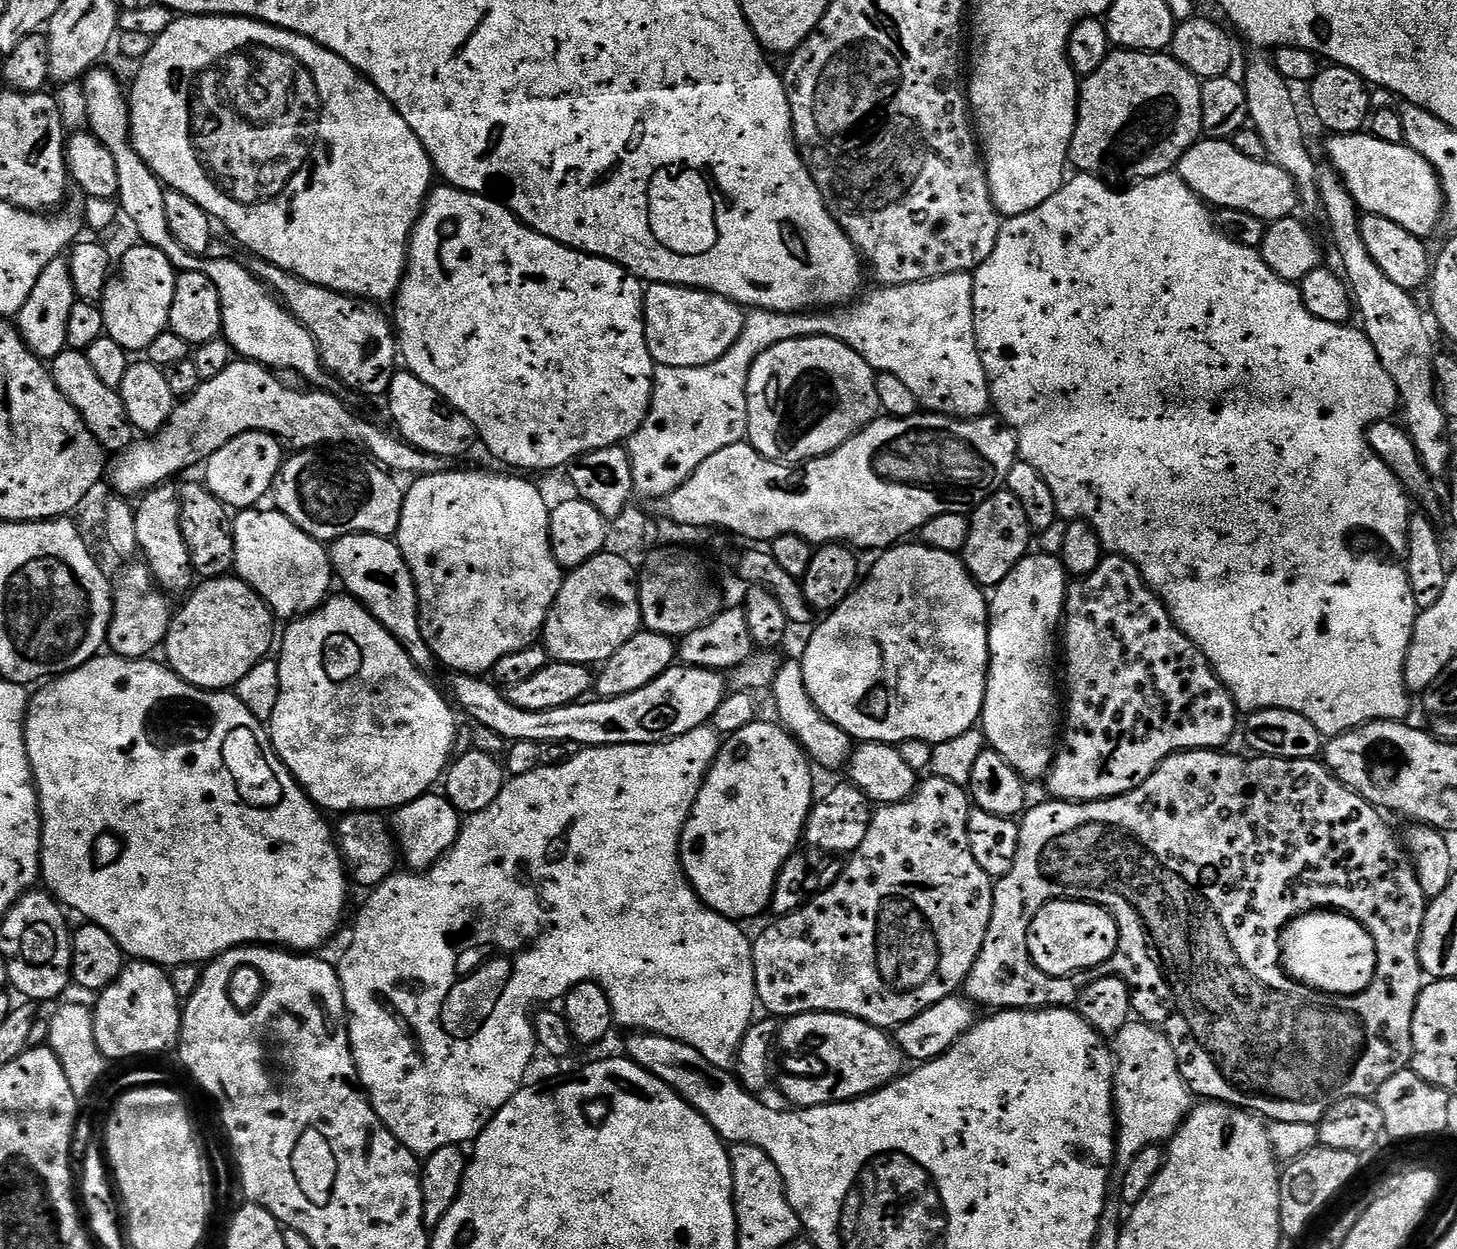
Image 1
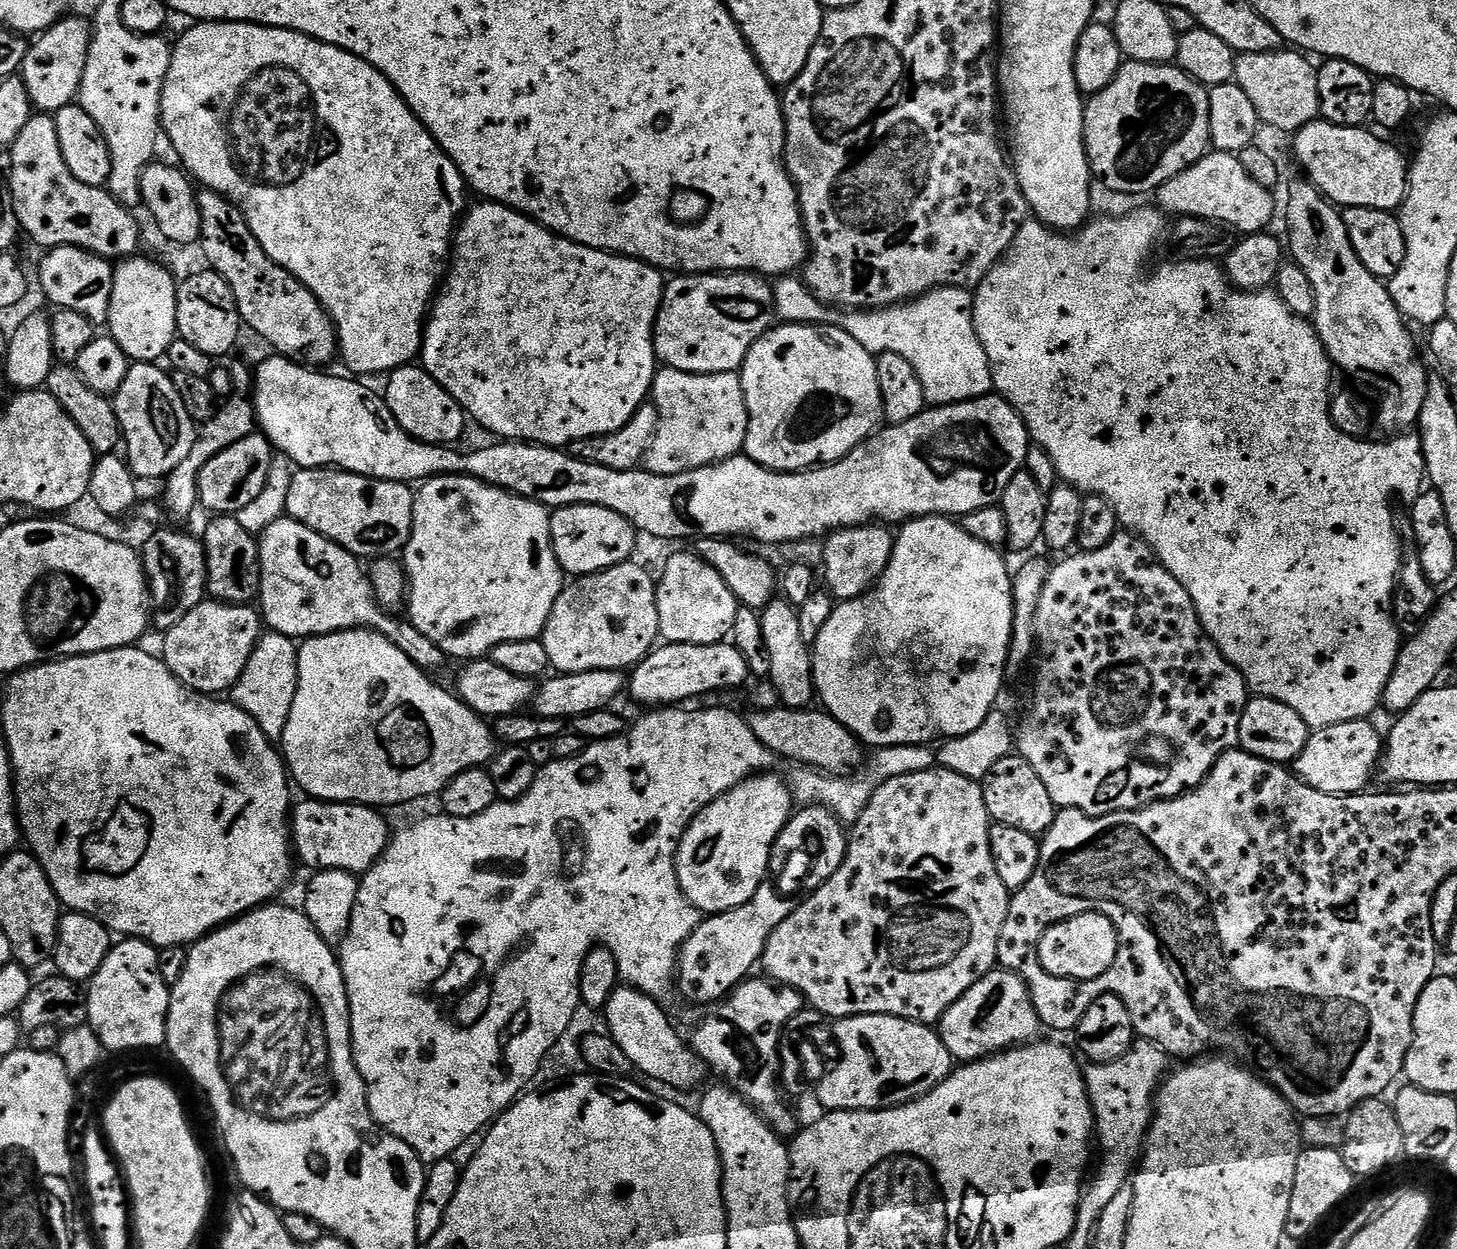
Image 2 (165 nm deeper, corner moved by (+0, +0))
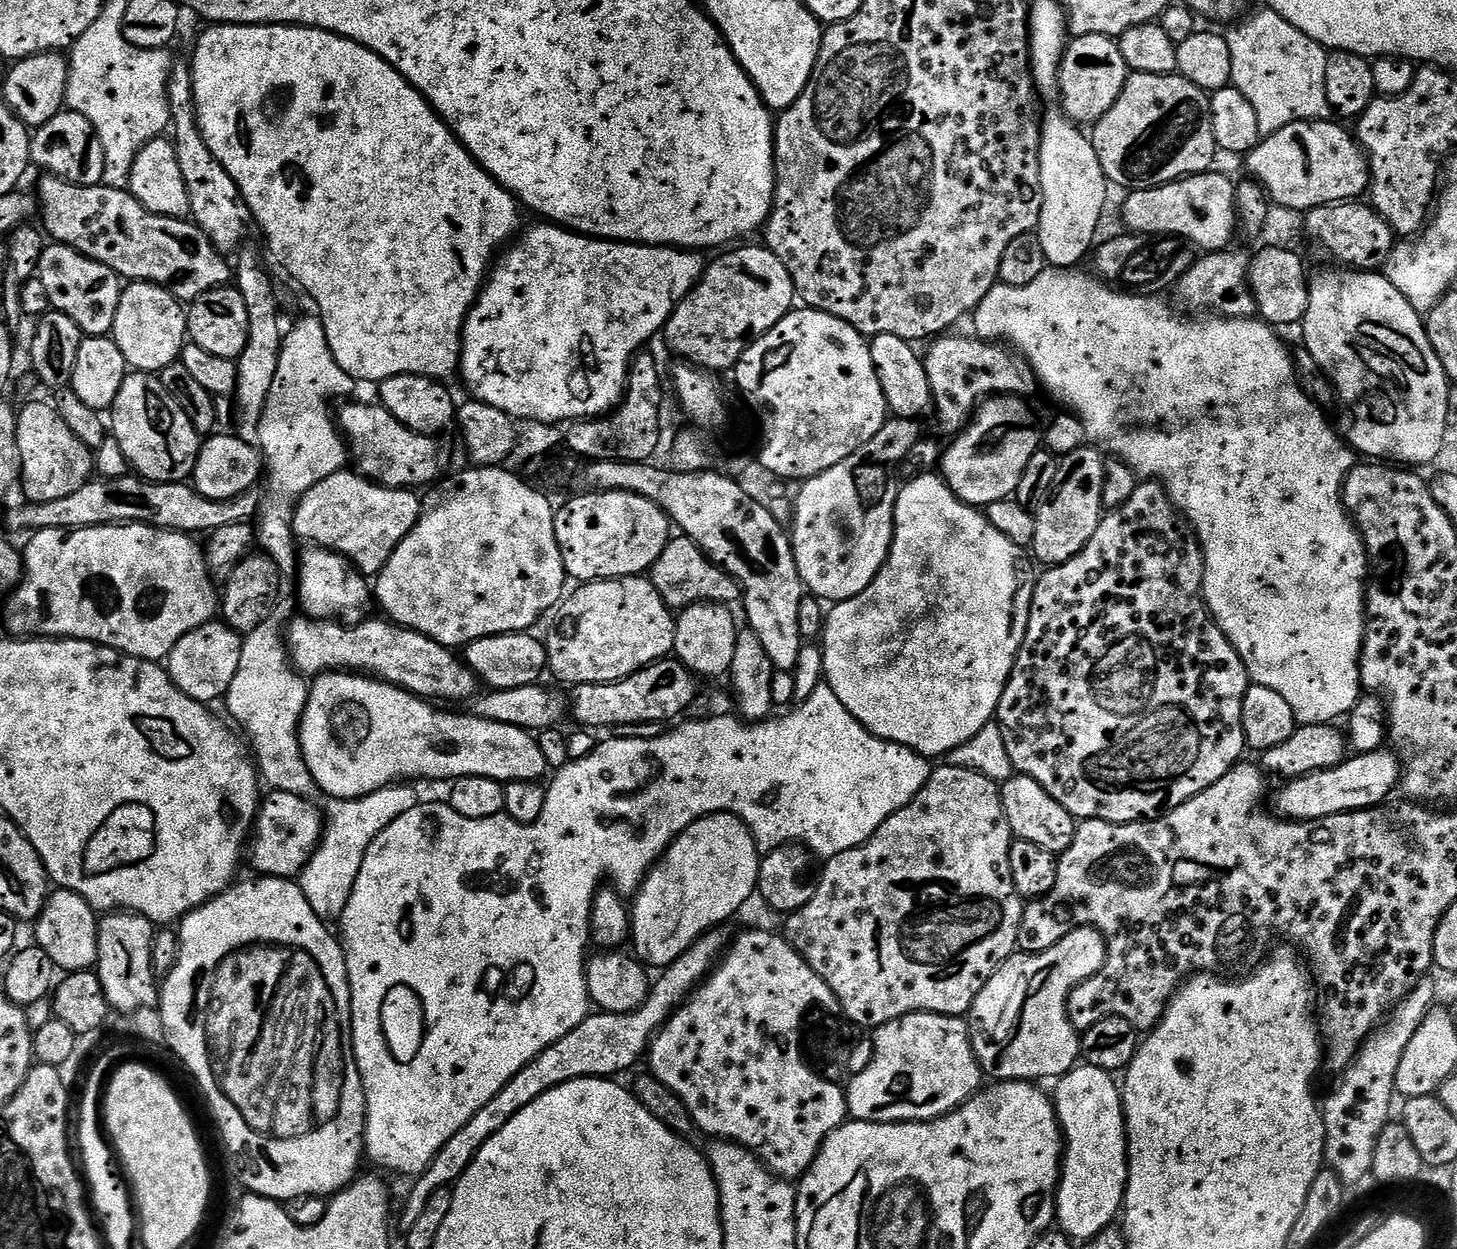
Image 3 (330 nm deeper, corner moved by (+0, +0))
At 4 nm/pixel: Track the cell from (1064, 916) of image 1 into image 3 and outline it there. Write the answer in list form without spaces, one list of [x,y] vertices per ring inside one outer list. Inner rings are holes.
[[[1074,928],[1065,934],[1057,944],[1050,946],[1050,950],[1045,952],[1020,952],[1014,954],[1008,961],[1002,965],[998,971],[992,975],[990,982],[986,982],[984,989],[978,994],[978,998],[974,998],[972,1009],[966,1013],[966,1023],[968,1033],[972,1039],[972,1052],[976,1056],[976,1061],[980,1064],[981,1073],[985,1077],[993,1076],[991,1079],[996,1082],[1005,1080],[1027,1080],[1029,1082],[1044,1082],[1040,1080],[1051,1081],[1053,1078],[1059,1078],[1072,1071],[1077,1067],[1078,1061],[1081,1059],[1080,1050],[1081,1033],[1077,1032],[1076,1027],[1068,1021],[1068,999],[1073,990],[1082,982],[1086,982],[1092,976],[1099,976],[1102,966],[1108,959],[1108,947],[1104,944],[1104,936],[1095,928]]]

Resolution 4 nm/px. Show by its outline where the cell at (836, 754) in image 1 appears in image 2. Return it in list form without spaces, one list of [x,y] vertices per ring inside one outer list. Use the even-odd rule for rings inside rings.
[[[777,598],[764,609],[760,621],[762,632],[766,634],[766,650],[770,650],[770,679],[774,690],[778,690],[781,705],[788,710],[807,709],[817,691],[812,678],[812,654],[798,627],[797,609],[787,600]]]

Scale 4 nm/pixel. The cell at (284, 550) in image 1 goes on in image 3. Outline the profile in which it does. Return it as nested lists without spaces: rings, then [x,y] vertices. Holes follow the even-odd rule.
[[[319,546],[299,553],[298,575],[295,577],[295,595],[304,607],[303,615],[313,620],[332,620],[351,626],[365,619],[364,607],[370,604],[370,584],[361,576],[351,560]]]

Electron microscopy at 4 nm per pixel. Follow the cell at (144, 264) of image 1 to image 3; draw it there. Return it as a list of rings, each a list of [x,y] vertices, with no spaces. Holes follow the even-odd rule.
[[[132,282],[121,291],[118,314],[114,314],[114,326],[110,333],[116,341],[122,358],[126,358],[129,369],[159,374],[162,369],[177,363],[188,335],[188,317],[181,301],[161,288],[159,284]]]

